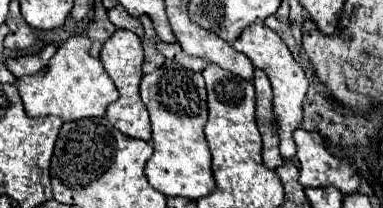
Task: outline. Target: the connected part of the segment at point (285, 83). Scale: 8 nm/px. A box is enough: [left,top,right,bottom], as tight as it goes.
[232,24,308,160]

